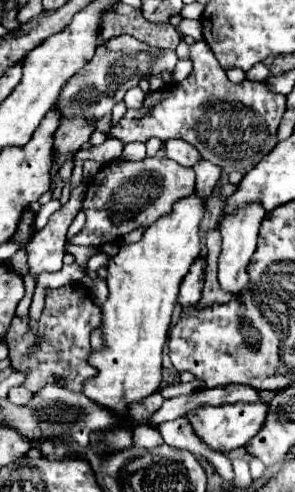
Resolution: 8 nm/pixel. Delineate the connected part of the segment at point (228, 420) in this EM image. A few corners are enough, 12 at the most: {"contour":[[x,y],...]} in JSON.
{"contour":[[262,402],[202,406],[188,412],[212,450],[242,448],[266,420]]}

